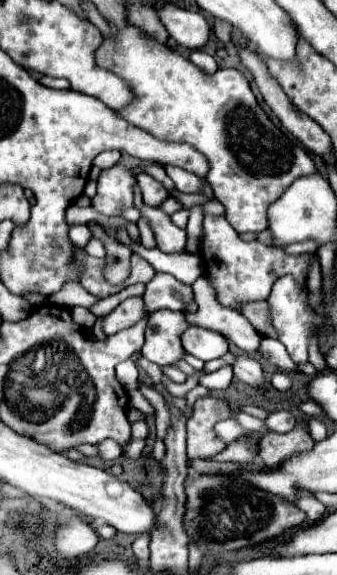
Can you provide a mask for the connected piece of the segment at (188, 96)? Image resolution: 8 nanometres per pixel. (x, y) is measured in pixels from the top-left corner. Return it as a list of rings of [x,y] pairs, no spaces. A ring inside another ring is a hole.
[[[127,24],[125,28],[115,28],[111,38],[103,38],[101,46],[95,52],[95,60],[101,68],[111,70],[119,78],[123,78],[133,92],[133,102],[117,112],[121,118],[127,118],[127,122],[147,130],[159,140],[187,142],[207,158],[209,172],[205,180],[211,184],[215,198],[225,206],[225,218],[239,234],[265,230],[267,208],[291,184],[291,176],[307,176],[317,172],[315,162],[309,158],[309,154],[301,146],[293,144],[269,120],[265,110],[257,104],[247,78],[239,70],[219,68],[213,74],[205,74],[197,66],[193,66],[189,58],[181,56],[167,44],[149,38],[149,34],[143,34],[141,28],[133,24]]]

